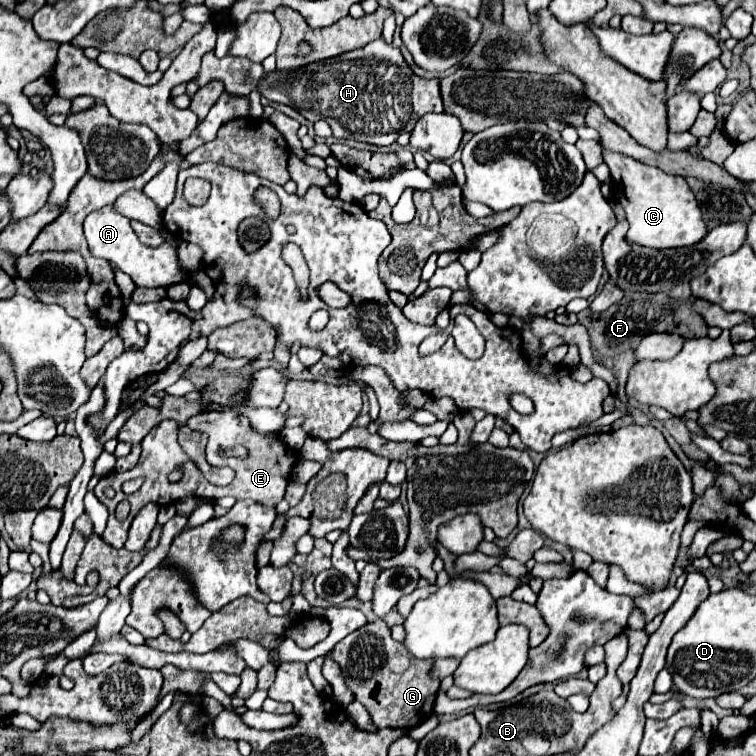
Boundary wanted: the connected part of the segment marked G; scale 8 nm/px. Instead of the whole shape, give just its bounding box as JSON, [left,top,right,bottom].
[330,618,440,728]

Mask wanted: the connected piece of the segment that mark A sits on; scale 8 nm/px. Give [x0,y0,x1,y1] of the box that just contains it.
[84,206,182,288]

